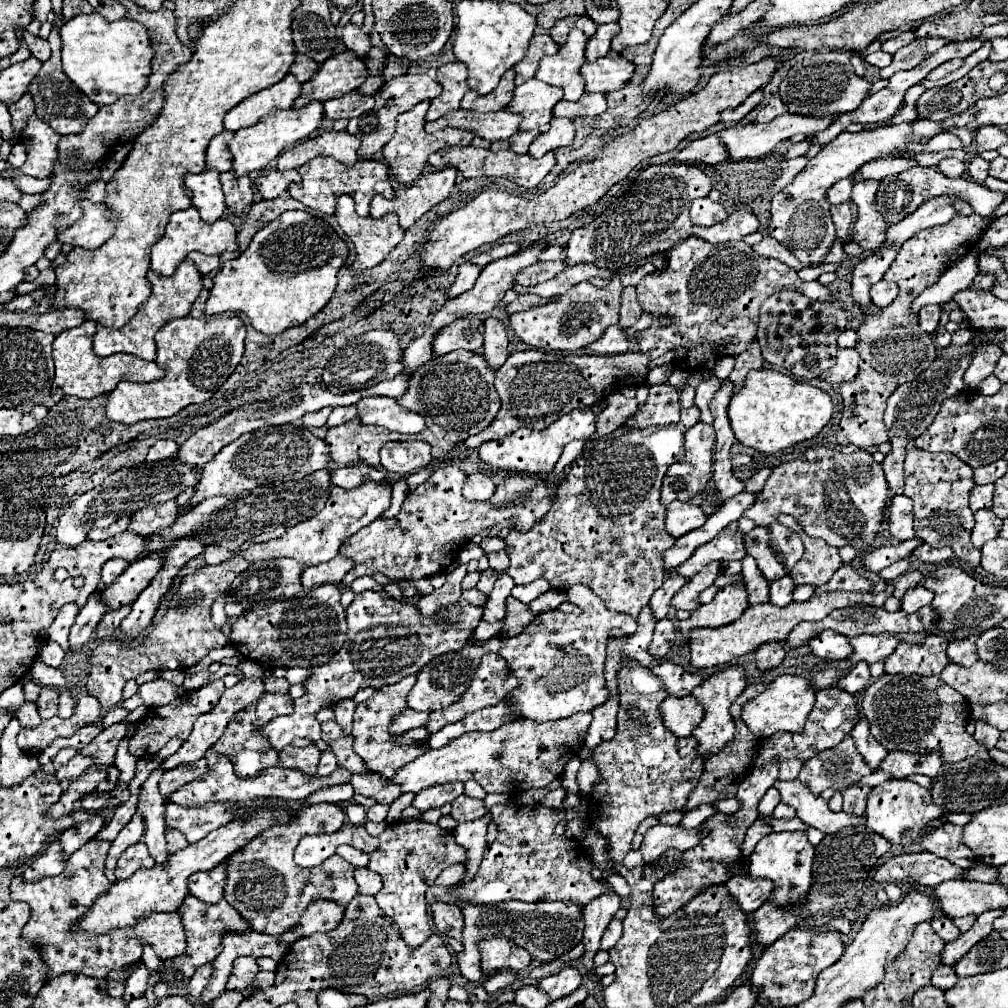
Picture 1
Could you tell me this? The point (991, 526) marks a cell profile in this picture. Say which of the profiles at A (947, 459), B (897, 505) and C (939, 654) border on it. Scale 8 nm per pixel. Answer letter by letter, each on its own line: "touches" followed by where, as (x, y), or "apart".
A: touches (971, 531)
B: apart
C: apart

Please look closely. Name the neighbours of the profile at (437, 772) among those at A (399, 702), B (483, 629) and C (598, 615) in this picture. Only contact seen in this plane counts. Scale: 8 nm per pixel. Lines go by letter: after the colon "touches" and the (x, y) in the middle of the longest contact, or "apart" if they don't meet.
A: touches (409, 762)
B: apart
C: touches (553, 719)

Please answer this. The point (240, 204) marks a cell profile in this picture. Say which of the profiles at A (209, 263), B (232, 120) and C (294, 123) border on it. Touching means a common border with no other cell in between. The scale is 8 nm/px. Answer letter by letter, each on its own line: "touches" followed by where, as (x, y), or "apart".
A: apart
B: apart
C: touches (237, 175)

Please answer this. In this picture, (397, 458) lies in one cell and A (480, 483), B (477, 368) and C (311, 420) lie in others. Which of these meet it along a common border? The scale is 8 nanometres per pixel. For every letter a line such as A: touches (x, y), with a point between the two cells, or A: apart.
A: apart
B: touches (430, 447)
C: apart

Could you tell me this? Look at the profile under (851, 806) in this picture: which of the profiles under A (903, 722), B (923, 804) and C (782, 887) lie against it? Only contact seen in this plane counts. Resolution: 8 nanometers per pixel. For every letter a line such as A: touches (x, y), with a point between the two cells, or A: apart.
A: apart
B: touches (865, 801)
C: apart

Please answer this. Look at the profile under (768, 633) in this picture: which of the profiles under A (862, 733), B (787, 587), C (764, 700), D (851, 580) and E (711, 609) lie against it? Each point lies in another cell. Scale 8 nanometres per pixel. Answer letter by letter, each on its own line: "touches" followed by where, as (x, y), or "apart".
A: apart
B: touches (781, 606)
C: apart
D: touches (842, 590)
E: touches (717, 627)

